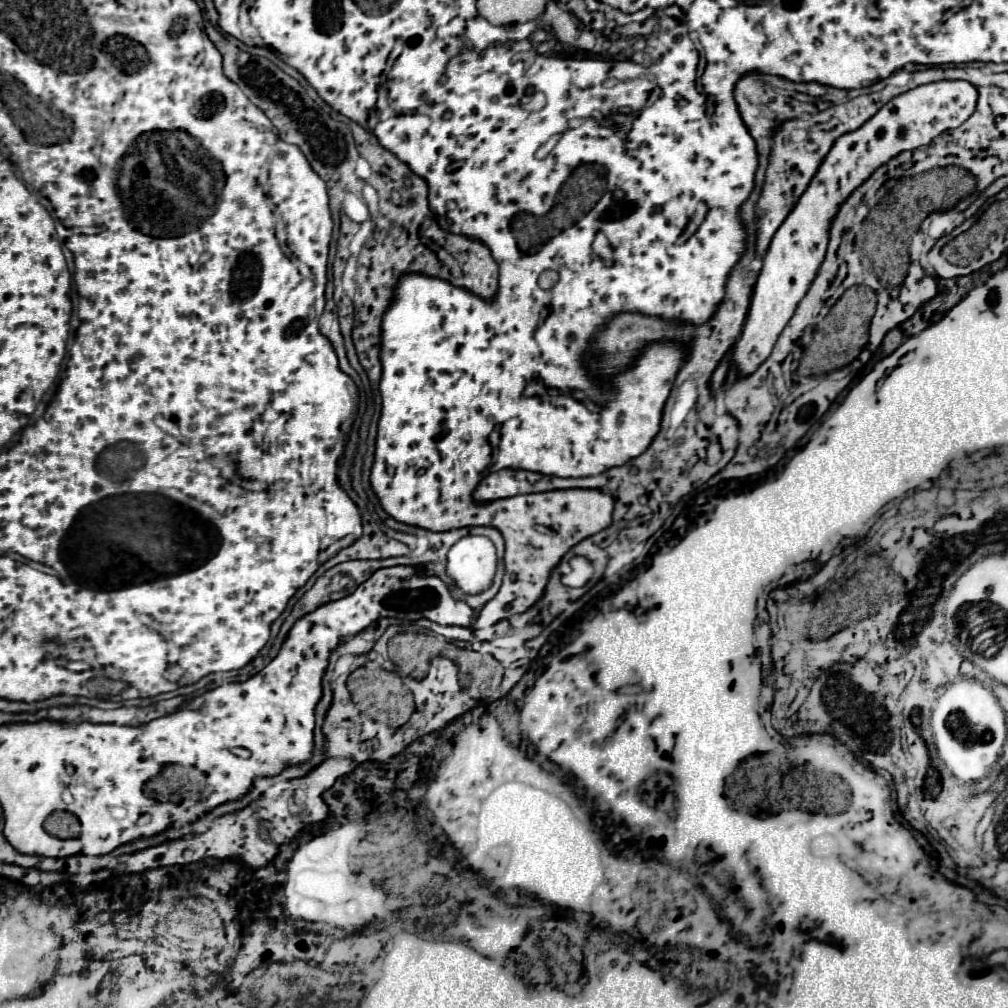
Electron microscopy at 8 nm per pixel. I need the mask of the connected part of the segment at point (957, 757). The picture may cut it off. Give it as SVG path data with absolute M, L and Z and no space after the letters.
M966 678L944 686L938 706L932 714L932 732L938 756L952 770L952 774L960 782L974 782L988 776L998 762L1006 742L1006 716L990 688L978 680Z

